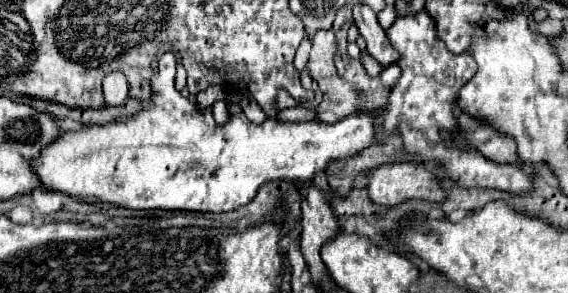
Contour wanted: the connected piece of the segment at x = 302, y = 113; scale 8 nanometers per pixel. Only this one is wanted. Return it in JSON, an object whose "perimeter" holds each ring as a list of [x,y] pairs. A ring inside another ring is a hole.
{"perimeter":[[[297,108],[297,110],[281,110],[275,120],[277,122],[309,122],[317,116],[313,108]]]}

